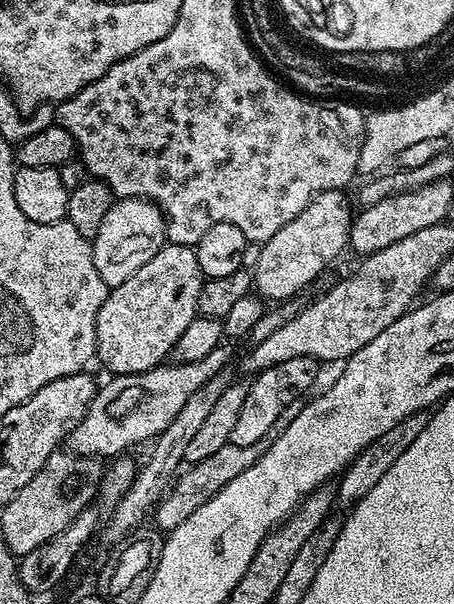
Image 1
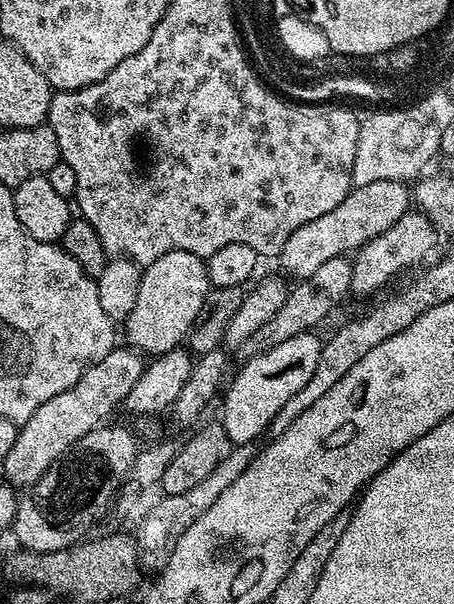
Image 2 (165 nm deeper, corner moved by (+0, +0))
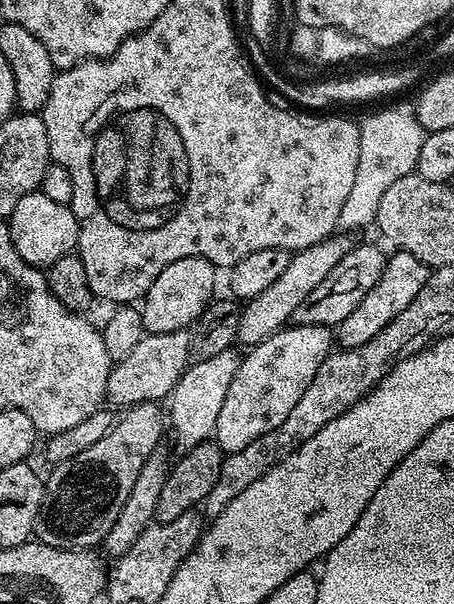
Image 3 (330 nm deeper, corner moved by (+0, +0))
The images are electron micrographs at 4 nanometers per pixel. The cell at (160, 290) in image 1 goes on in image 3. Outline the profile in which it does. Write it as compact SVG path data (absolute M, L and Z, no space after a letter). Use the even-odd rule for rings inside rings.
M191 256L170 262L162 274L154 278L150 290L142 301L143 327L149 333L179 332L195 325L205 308L212 303L218 269L206 258Z

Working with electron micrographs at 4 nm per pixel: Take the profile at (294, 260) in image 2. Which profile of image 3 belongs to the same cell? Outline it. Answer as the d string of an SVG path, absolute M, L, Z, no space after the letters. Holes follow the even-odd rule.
M334 234L327 239L316 243L302 251L293 253L287 266L280 272L278 278L266 290L247 301L242 307L239 316L239 330L237 341L248 348L255 347L262 340L266 340L276 331L283 329L291 319L294 310L305 300L310 290L314 290L322 279L330 274L330 270L341 261L352 247L352 242L344 234Z

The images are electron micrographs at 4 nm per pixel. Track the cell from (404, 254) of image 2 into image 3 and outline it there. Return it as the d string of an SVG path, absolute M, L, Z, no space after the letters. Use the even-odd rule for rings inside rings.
M393 251L384 262L382 276L374 282L374 286L368 294L356 306L342 318L340 324L335 325L334 336L340 339L341 349L360 347L366 342L370 342L375 335L383 330L386 325L400 314L413 298L418 294L420 288L427 282L430 273L429 268L421 263L414 254L409 252Z

